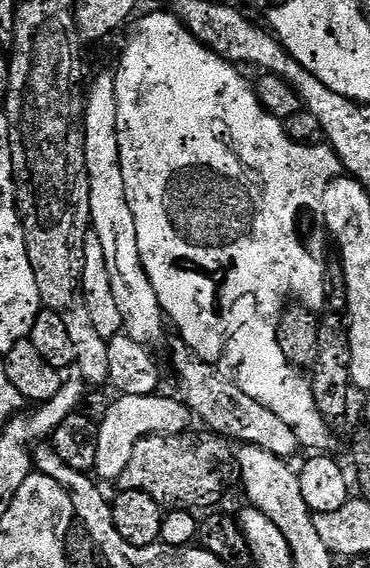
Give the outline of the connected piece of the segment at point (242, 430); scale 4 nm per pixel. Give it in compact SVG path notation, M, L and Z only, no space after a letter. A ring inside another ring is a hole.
M192 352L177 354L173 358L173 370L181 381L181 394L186 406L194 415L197 414L210 426L212 433L217 436L224 436L237 444L246 446L258 446L267 452L271 452L276 458L292 459L292 454L299 450L297 434L275 412L263 408L247 392L239 392L239 388L224 378L216 366L203 361Z

